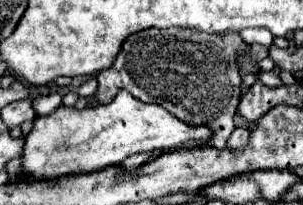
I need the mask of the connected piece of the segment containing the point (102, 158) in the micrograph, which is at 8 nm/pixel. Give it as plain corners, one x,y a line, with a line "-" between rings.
119,91
117,97
107,105
85,107
85,109
61,105
51,115
37,117
33,131
25,137
25,147
23,147
25,161
21,165
21,171
29,173
33,179
55,179
55,177
71,175
71,173
91,173
91,171
105,169
109,165
119,165
135,153
153,151
153,149
179,149
181,143
185,143
189,139
195,139
195,141
199,141
199,147
205,147
205,141
209,137
211,137
211,131
207,127
191,127
191,125
179,121
175,115
171,115
163,107
151,105
151,103
141,103
127,91

